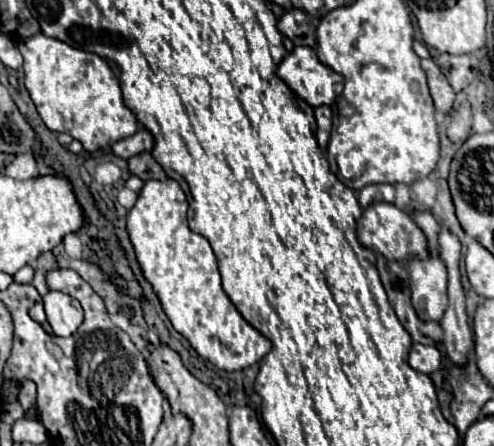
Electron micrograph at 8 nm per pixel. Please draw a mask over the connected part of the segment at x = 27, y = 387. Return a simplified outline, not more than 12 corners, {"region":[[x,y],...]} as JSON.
{"region":[[30,380],[21,383],[18,400],[28,410],[36,403],[37,388]]}

